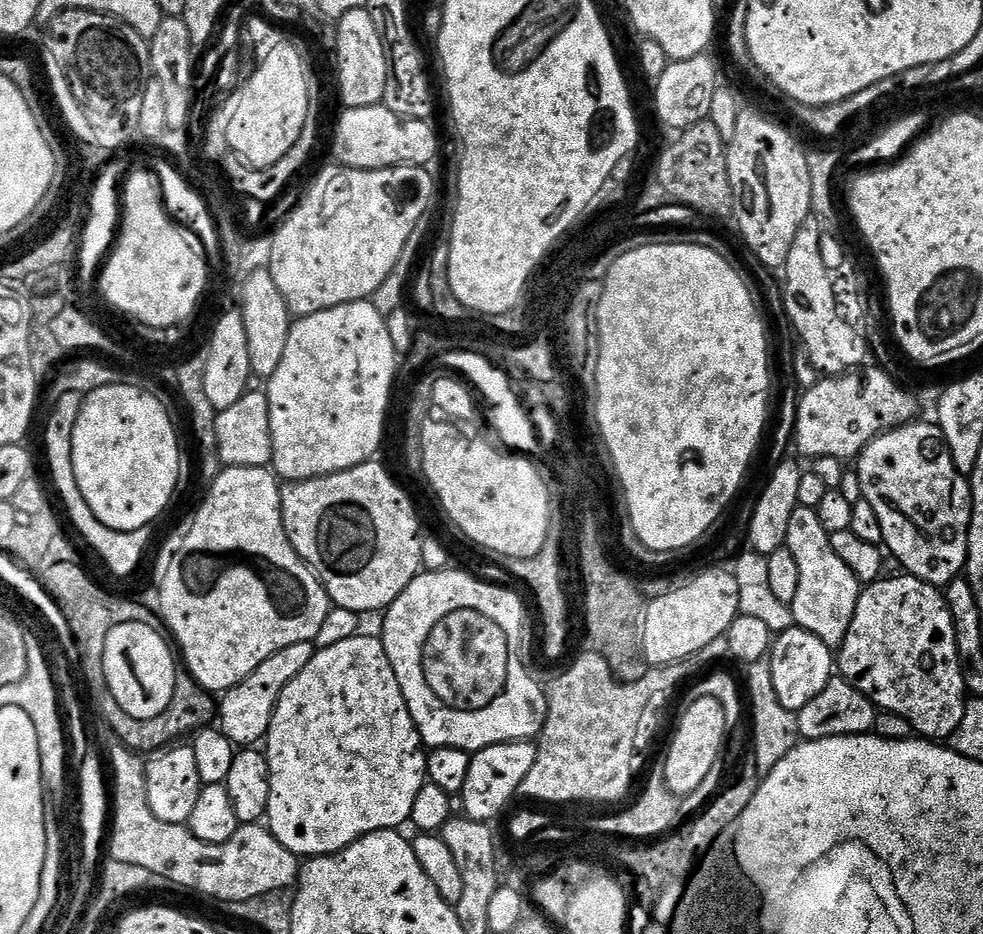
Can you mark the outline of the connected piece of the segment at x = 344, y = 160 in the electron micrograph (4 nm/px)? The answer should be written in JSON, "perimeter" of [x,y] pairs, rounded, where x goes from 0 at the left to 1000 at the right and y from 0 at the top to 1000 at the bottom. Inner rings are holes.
{"perimeter":[[[390,110],[367,116],[350,116],[342,133],[342,147],[338,150],[341,175],[364,182],[406,180],[409,176],[435,178],[448,158],[440,135],[434,128],[412,128],[401,122]]]}

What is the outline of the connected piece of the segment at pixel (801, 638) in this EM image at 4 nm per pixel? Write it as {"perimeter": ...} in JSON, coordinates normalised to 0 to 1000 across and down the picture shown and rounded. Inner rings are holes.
{"perimeter":[[[807,671],[792,678],[786,684],[783,699],[783,719],[787,722],[787,743],[791,743],[791,752],[800,756],[800,760],[812,763],[820,752],[832,747],[836,739],[840,739],[840,730],[848,723],[848,698],[836,687],[836,683],[828,683],[818,672]]]}

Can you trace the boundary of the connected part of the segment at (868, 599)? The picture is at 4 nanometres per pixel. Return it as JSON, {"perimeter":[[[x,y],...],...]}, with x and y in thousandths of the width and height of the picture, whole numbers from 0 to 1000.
{"perimeter":[[[915,616],[896,619],[876,633],[869,653],[869,666],[859,690],[852,695],[852,719],[877,739],[892,759],[918,764],[918,769],[926,773],[929,785],[949,794],[960,794],[968,789],[970,782],[975,782],[983,753],[970,666],[960,643],[960,635],[953,626],[938,623],[932,617]]]}

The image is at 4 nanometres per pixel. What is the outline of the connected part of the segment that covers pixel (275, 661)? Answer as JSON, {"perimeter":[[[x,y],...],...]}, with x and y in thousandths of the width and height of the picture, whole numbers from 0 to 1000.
{"perimeter":[[[318,686],[299,687],[299,692],[291,692],[291,696],[283,696],[283,700],[275,700],[258,722],[254,722],[246,730],[242,730],[222,749],[222,778],[241,799],[260,799],[272,789],[275,773],[279,769],[279,760],[283,756],[283,747],[307,717],[319,704],[322,693]]]}

